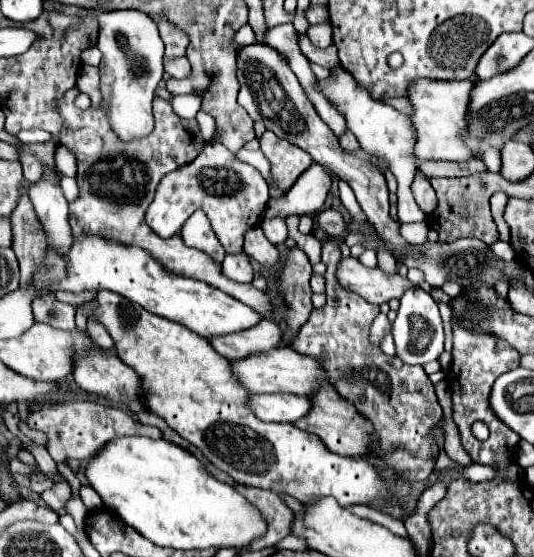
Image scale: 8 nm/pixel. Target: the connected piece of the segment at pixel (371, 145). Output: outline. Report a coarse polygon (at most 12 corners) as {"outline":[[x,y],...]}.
{"outline":[[341,66],[317,88],[361,148],[389,164],[399,222],[421,222],[411,118]]}

